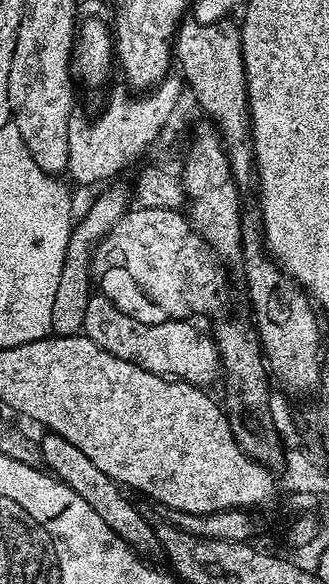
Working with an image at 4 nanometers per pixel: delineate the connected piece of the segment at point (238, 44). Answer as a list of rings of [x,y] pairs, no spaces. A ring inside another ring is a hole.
[[[193,18],[185,19],[175,35],[174,58],[180,62],[180,72],[189,91],[191,88],[195,100],[222,137],[234,182],[239,189],[246,190],[255,183],[256,171],[241,29],[230,20],[204,25]]]

